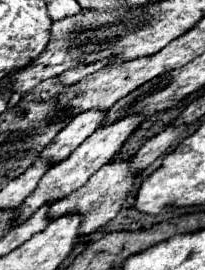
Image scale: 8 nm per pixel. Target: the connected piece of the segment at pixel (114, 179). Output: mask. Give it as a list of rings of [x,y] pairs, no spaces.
[[[132,160],[108,162],[82,188],[74,190],[66,198],[54,202],[52,208],[48,210],[48,216],[50,218],[58,218],[58,216],[64,216],[66,212],[78,212],[78,214],[84,216],[82,234],[90,234],[90,232],[98,230],[100,226],[104,226],[108,220],[112,220],[120,212],[120,208],[124,206],[124,202],[126,202],[126,198],[130,194],[130,188],[132,188],[136,176],[138,176],[138,172],[132,170]]]

